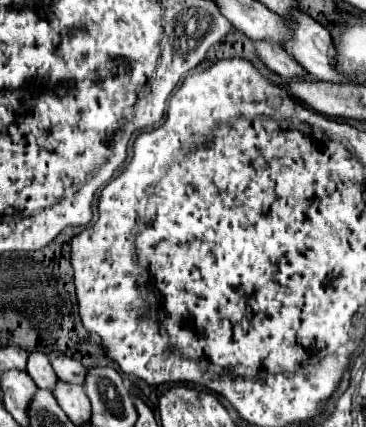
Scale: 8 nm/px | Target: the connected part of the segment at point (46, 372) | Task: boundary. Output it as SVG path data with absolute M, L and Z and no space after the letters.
M30 352L28 354L28 364L26 364L26 372L30 374L30 378L34 380L34 384L38 388L46 388L52 390L54 382L56 382L56 374L48 362L48 356L44 352Z

